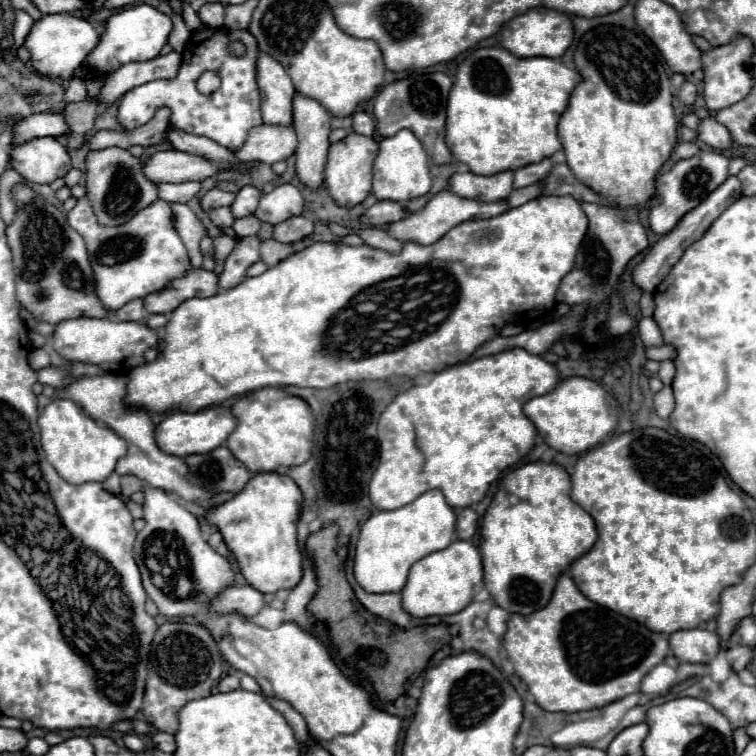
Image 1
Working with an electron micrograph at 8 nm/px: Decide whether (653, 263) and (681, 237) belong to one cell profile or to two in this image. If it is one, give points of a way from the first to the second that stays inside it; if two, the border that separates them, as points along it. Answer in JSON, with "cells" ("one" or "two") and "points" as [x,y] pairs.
{"cells":"one","points":[[659,259]]}

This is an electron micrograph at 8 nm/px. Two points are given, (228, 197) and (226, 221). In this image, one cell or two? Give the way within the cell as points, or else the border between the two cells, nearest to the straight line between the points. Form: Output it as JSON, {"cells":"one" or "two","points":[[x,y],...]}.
{"cells":"two","points":[[209,215],[209,213],[212,212],[212,210],[215,210],[216,208],[221,208],[224,206],[230,207]]}

